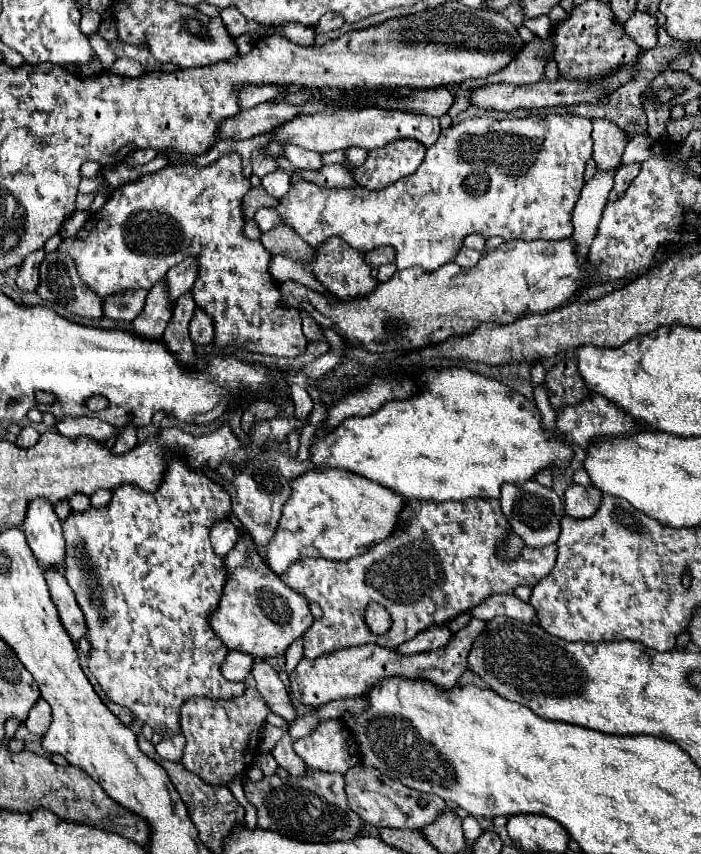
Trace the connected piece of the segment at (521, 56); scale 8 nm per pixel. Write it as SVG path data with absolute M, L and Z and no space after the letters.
M550 38L526 42L522 50L514 56L514 62L506 66L506 70L500 70L498 74L492 74L490 78L482 78L482 80L506 82L506 84L534 84L544 78L546 54L550 52L552 52Z

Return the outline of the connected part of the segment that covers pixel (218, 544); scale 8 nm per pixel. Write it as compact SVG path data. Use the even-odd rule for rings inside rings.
M218 520L210 528L210 544L214 554L218 556L226 556L226 552L232 550L236 540L238 540L238 528L230 520Z

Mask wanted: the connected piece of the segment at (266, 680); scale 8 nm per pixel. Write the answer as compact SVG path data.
M254 658L252 676L256 680L256 690L266 700L270 712L282 716L288 724L292 724L296 720L296 708L292 704L292 698L290 698L286 686L278 678L278 672L266 660Z

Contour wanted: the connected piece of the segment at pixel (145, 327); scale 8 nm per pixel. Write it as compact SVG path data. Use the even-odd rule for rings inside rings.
M166 280L156 282L146 298L146 306L140 316L132 322L132 330L144 338L162 338L168 322L172 318L172 302L166 290Z

